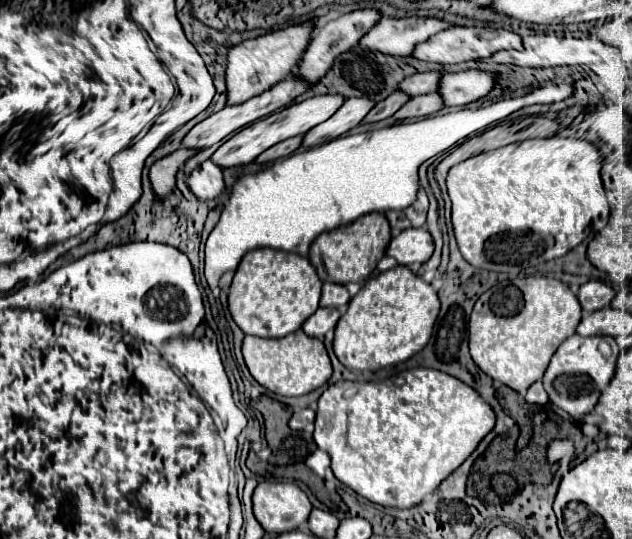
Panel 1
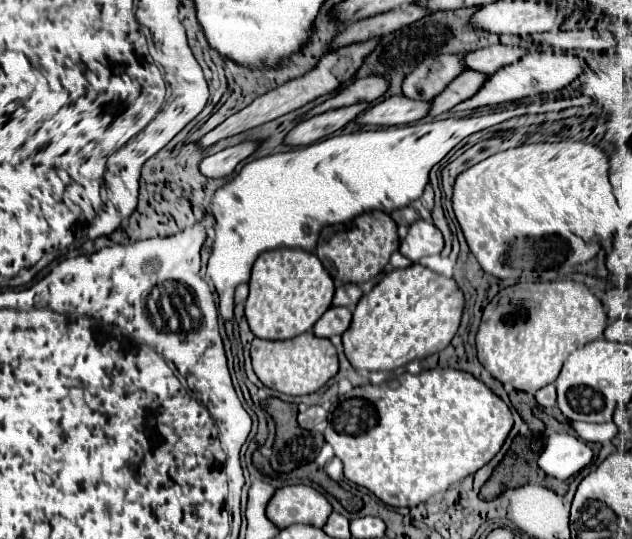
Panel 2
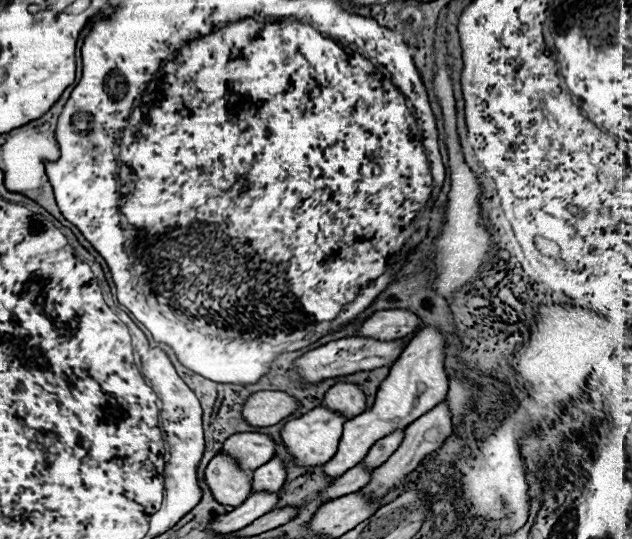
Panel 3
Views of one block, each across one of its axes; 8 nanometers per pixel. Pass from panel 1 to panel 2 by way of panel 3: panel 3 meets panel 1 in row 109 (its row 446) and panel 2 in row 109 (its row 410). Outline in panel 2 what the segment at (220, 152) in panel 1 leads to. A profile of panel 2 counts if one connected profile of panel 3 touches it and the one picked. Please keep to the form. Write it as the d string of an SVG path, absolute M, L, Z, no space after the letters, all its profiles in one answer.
M358 78L352 84L348 84L344 90L340 90L336 96L332 96L330 100L326 100L326 102L314 106L312 110L308 110L304 116L300 116L300 120L318 116L318 114L328 112L328 110L334 110L334 108L358 104L358 102L372 104L384 92L386 92L386 80L384 78Z

